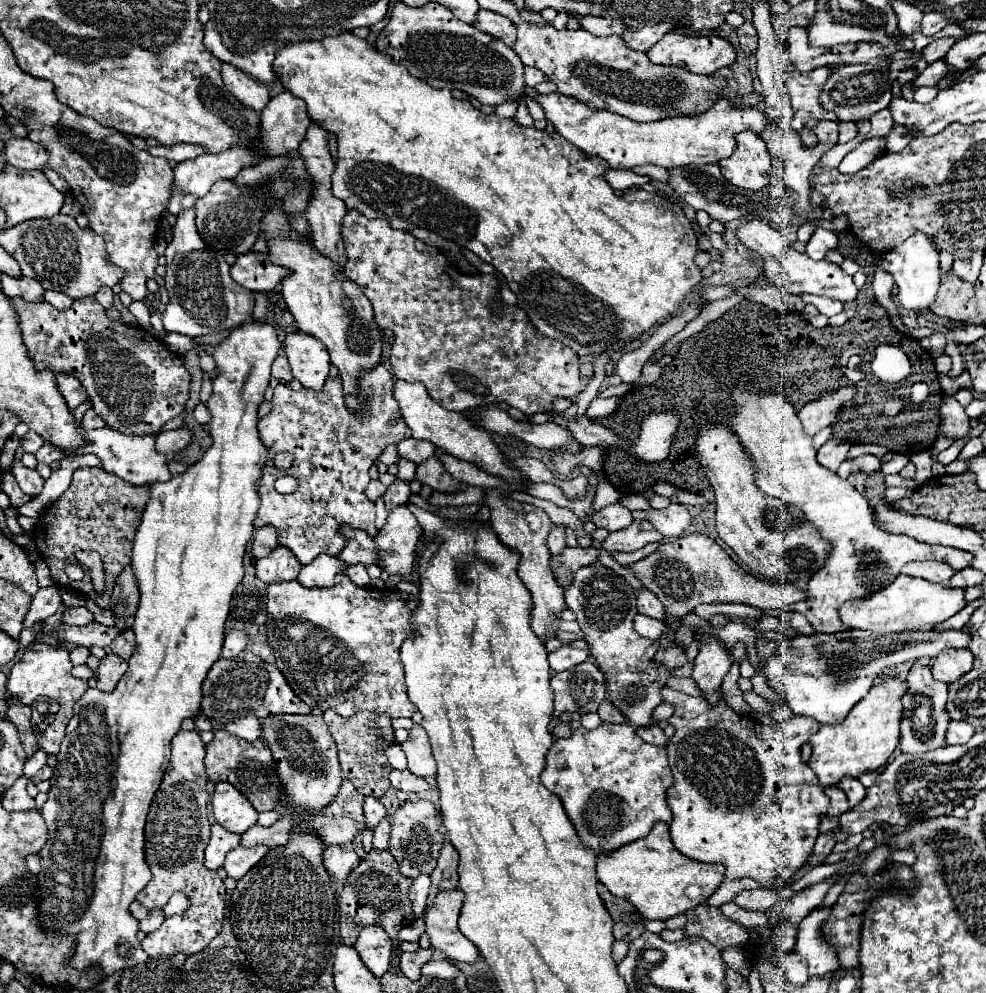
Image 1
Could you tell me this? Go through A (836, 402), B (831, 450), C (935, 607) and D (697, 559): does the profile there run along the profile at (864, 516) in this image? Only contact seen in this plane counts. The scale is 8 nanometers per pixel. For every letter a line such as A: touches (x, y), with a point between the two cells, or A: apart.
A: touches (801, 425)
B: touches (822, 465)
C: touches (858, 598)
D: touches (797, 601)

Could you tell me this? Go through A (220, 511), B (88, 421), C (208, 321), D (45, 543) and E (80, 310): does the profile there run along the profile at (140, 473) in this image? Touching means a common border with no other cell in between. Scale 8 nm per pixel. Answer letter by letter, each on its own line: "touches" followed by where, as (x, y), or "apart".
A: touches (159, 481)
B: touches (94, 428)
C: apart
D: touches (121, 477)
E: touches (127, 433)

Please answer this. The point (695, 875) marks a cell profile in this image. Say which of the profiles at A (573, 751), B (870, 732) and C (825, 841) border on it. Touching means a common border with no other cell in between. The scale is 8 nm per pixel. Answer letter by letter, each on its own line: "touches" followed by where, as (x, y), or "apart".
A: touches (635, 839)
B: apart
C: apart

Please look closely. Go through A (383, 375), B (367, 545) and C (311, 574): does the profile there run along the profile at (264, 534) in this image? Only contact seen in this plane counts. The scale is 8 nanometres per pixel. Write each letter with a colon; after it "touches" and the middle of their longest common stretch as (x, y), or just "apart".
A: touches (273, 528)
B: apart
C: apart

